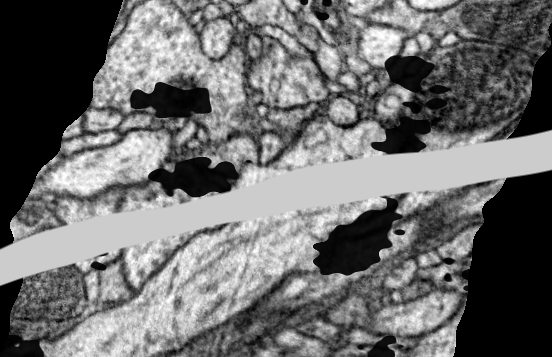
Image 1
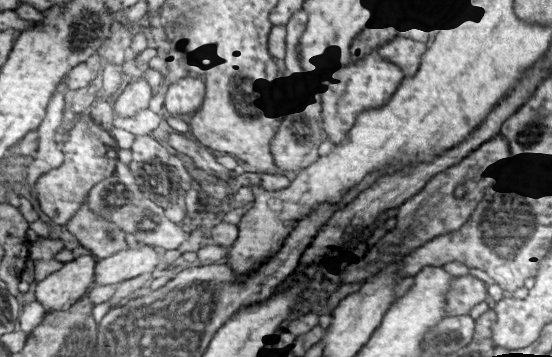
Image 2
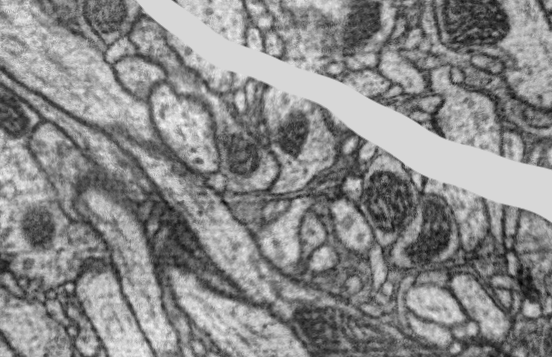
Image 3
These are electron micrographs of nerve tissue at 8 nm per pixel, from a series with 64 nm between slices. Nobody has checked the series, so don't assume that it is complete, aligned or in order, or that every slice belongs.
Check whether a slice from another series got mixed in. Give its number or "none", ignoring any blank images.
none

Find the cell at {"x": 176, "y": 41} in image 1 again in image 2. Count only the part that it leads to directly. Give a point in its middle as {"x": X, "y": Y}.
{"x": 229, "y": 29}

